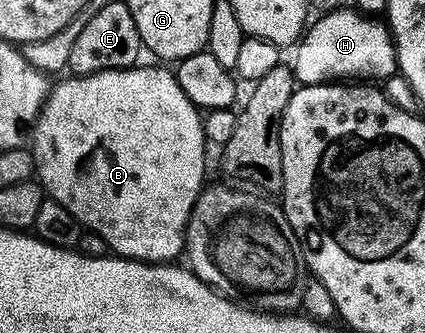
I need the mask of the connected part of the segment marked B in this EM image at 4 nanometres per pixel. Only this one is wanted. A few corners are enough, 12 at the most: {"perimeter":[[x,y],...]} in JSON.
{"perimeter":[[167,67],[69,75],[30,133],[51,199],[172,262],[204,180]]}

